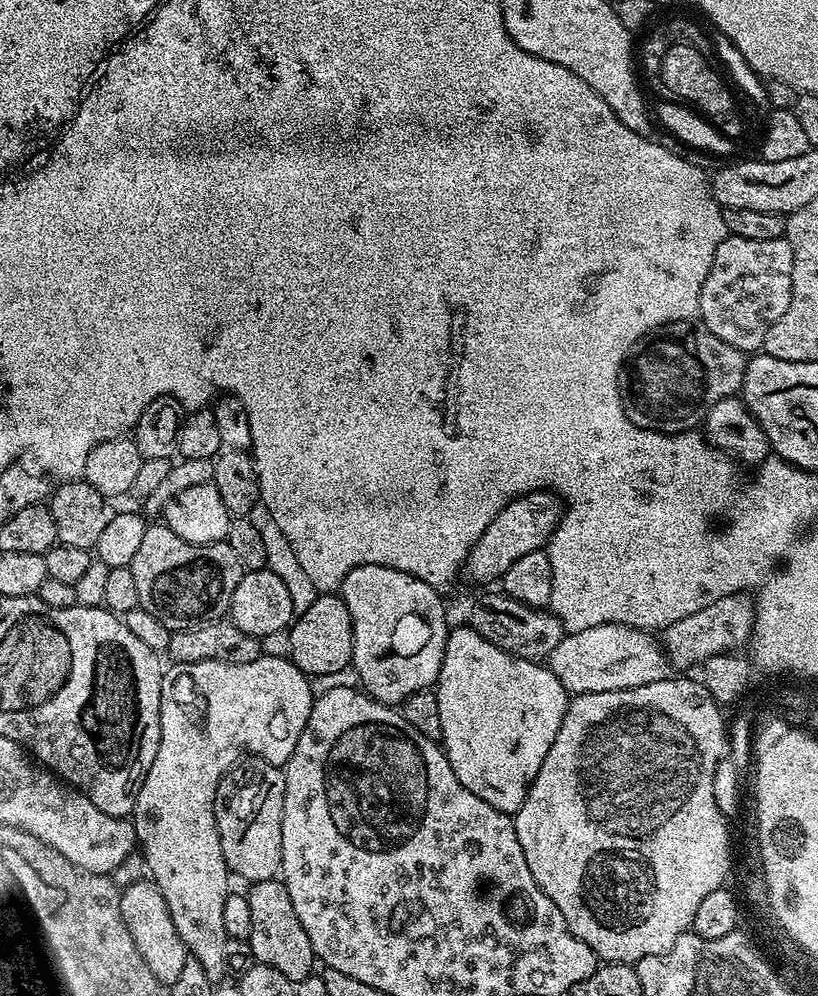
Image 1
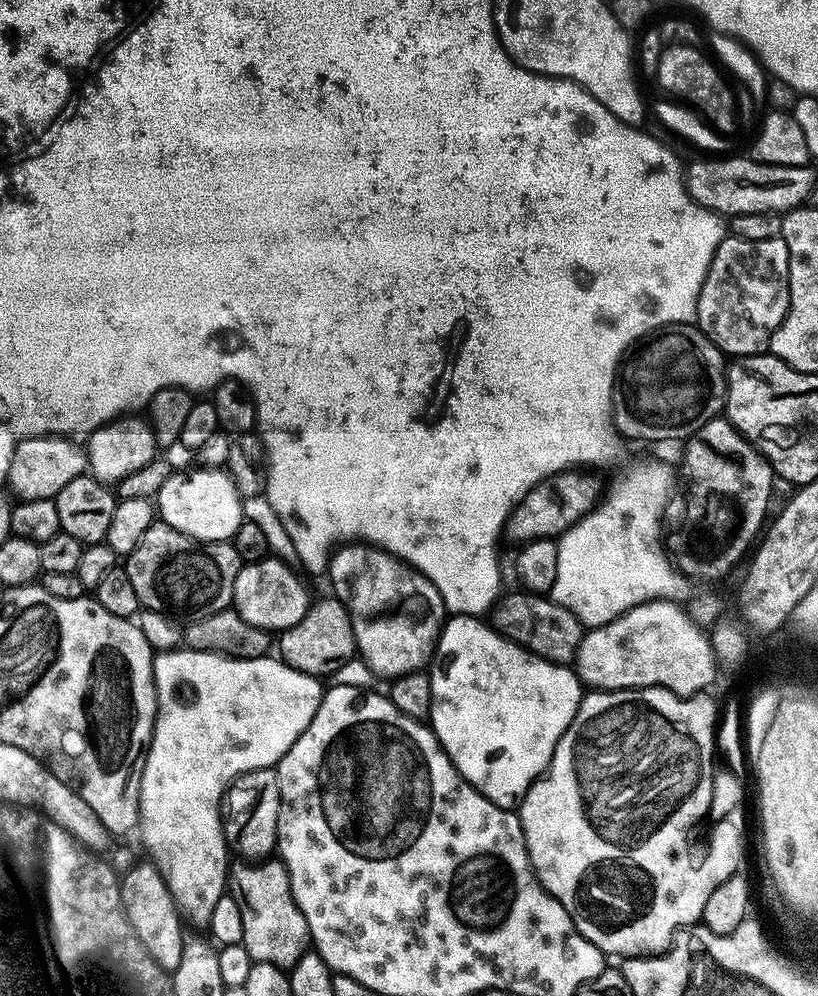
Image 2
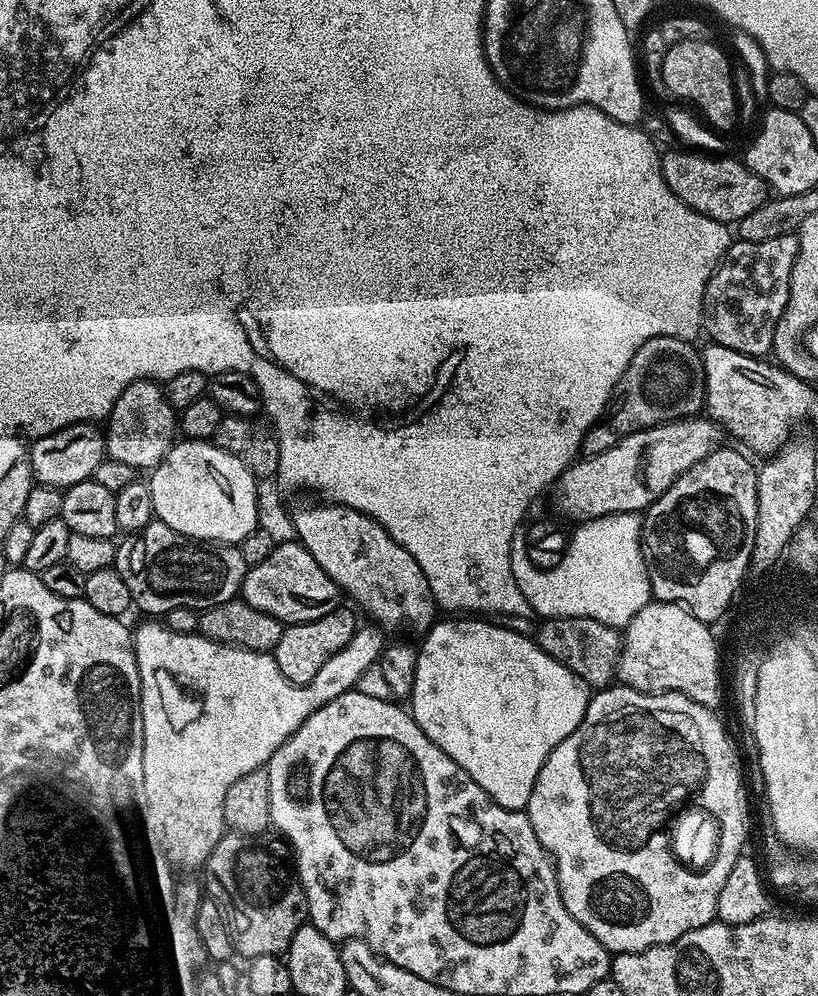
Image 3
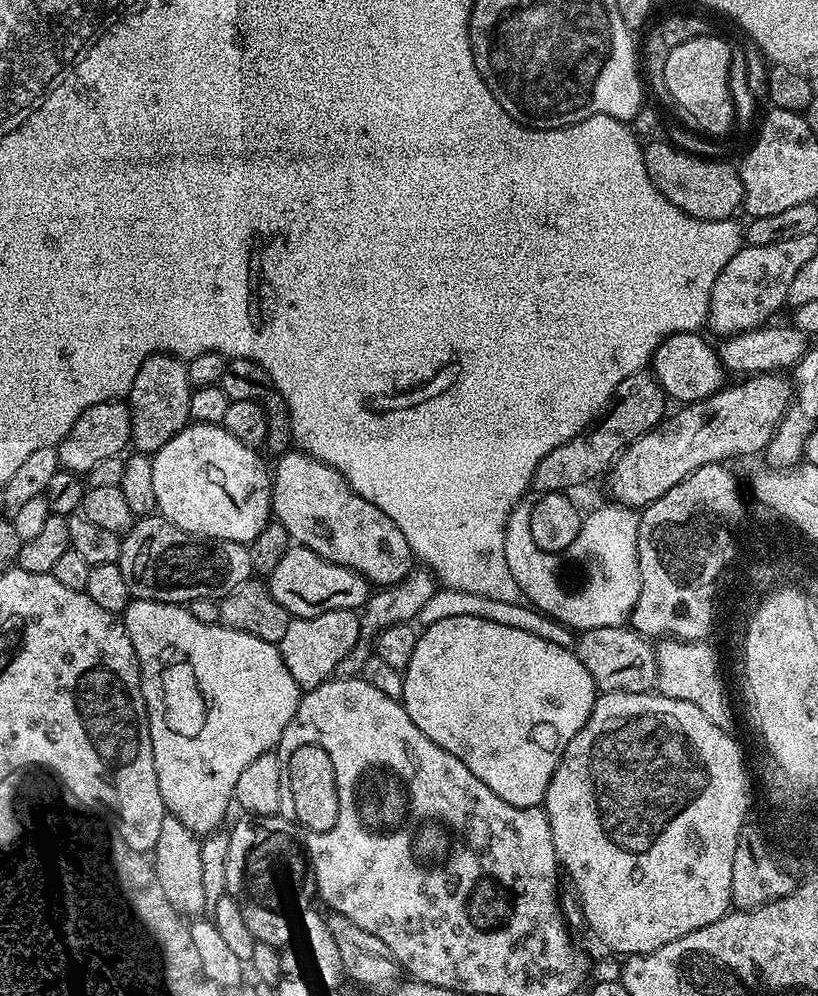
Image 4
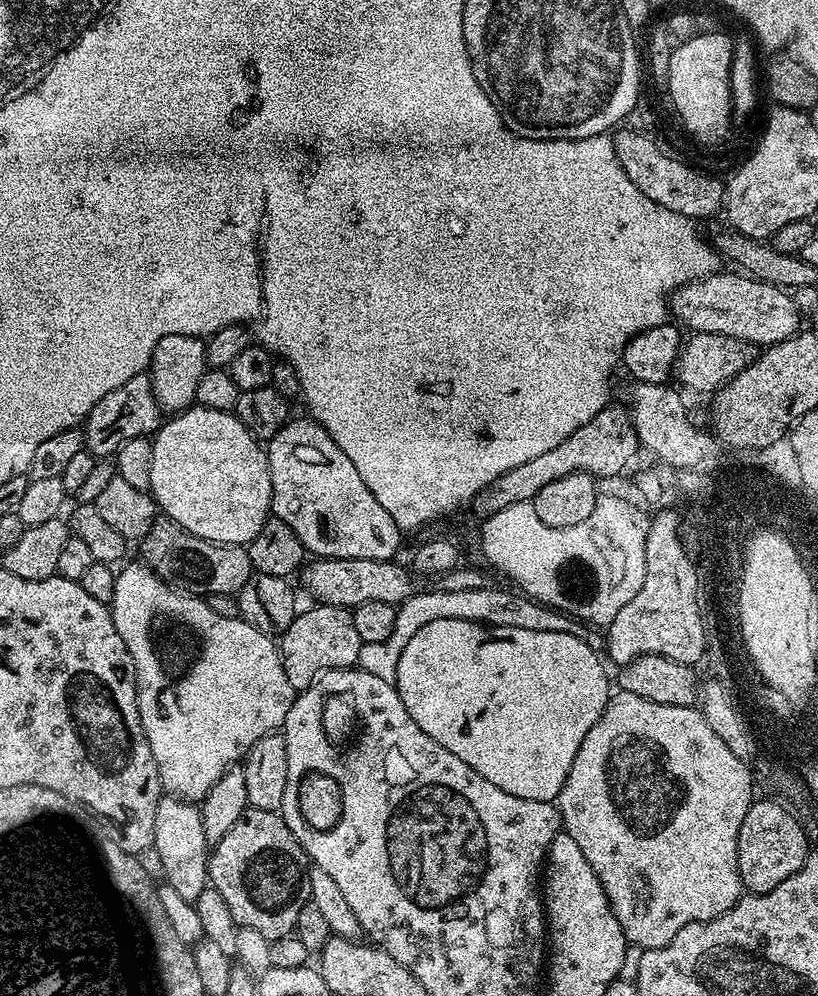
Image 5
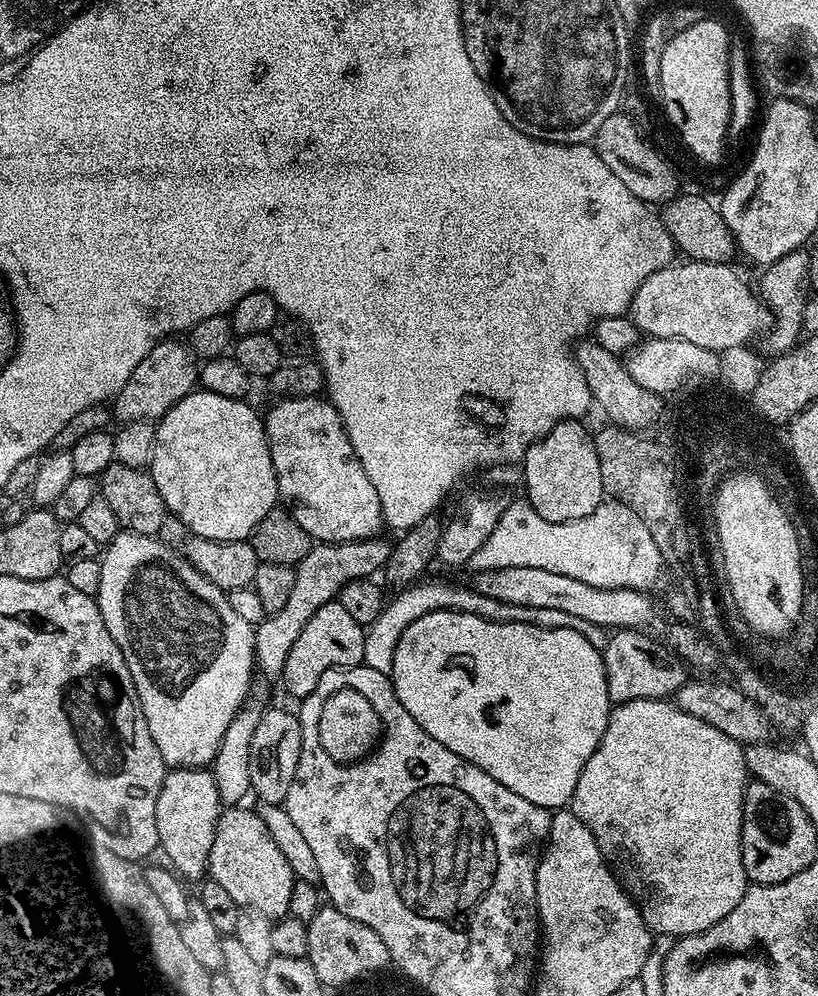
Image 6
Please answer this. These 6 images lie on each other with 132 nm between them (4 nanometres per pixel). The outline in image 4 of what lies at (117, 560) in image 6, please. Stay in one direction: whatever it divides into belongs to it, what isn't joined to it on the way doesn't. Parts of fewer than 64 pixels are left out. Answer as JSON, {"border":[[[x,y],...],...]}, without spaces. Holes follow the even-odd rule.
{"border":[[[133,599],[128,609],[123,612],[122,619],[124,628],[128,631],[130,642],[134,646],[134,654],[140,663],[140,689],[148,711],[150,742],[152,743],[160,797],[164,799],[165,809],[171,815],[176,816],[178,822],[182,822],[182,826],[188,831],[197,834],[211,834],[223,825],[220,823],[223,822],[224,815],[228,812],[228,803],[230,805],[233,803],[238,774],[242,774],[242,770],[246,770],[246,766],[250,766],[250,762],[254,762],[254,758],[258,758],[263,752],[273,751],[279,745],[282,730],[286,730],[290,718],[294,718],[294,714],[298,710],[302,689],[294,682],[294,678],[290,678],[290,670],[286,670],[277,645],[262,642],[262,638],[254,638],[254,634],[225,628],[221,623],[198,622],[198,618],[194,618],[194,614],[190,614],[187,607],[179,604],[163,604],[153,600]]]}

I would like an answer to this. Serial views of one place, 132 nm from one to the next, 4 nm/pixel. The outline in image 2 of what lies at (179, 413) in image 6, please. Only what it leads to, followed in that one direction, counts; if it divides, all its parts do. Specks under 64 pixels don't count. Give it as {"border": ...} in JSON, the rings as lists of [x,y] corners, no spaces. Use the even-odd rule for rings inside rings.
{"border":[[[195,466],[189,472],[173,471],[170,478],[162,486],[162,490],[154,497],[158,505],[158,516],[163,523],[174,526],[182,534],[192,536],[196,540],[226,540],[231,541],[236,535],[238,526],[245,519],[244,506],[239,489],[236,488],[235,481],[228,475],[227,471],[219,468],[205,468]]]}

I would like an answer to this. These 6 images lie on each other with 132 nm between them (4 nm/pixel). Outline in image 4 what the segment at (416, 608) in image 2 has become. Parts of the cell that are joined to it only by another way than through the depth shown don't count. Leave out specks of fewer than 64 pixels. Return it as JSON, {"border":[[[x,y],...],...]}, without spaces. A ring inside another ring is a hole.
{"border":[[[289,450],[275,461],[274,479],[272,480],[272,516],[286,526],[289,537],[297,545],[314,550],[322,558],[332,564],[346,566],[368,579],[369,585],[387,586],[396,584],[406,578],[406,574],[414,567],[414,557],[410,550],[410,542],[406,542],[406,534],[374,506],[374,502],[366,502],[346,481],[344,475],[334,470],[329,464],[322,463],[316,456],[306,452]]]}

